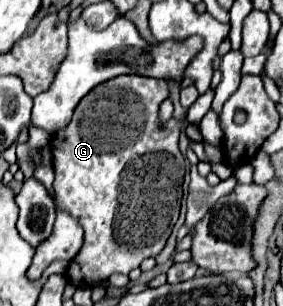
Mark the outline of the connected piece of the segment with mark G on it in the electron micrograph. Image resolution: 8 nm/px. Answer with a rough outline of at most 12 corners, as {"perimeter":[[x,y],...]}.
{"perimeter":[[115,77],[49,137],[95,287],[157,257],[183,197],[165,81]]}

